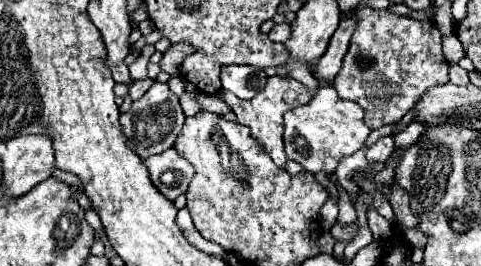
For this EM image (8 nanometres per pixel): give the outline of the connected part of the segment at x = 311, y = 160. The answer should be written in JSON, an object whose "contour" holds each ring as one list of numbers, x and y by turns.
{"contour":[[323,86,315,98,301,108,285,114,285,152,287,158,299,162,307,172,333,174,343,156,355,154,369,136,369,128,363,122,363,110,359,104,339,98,333,86]]}

